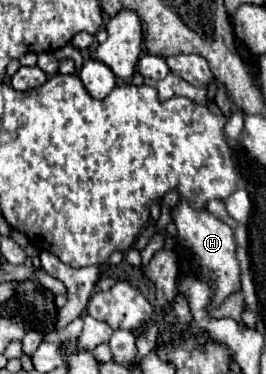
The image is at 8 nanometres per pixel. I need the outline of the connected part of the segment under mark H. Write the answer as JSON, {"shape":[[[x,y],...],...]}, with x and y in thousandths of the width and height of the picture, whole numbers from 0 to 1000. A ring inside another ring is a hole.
{"shape":[[[677,532],[677,543],[654,553],[647,586],[654,586],[654,602],[669,612],[669,644],[692,655],[692,666],[707,666],[722,676],[729,703],[744,709],[752,741],[767,751],[789,751],[789,741],[805,741],[812,794],[789,810],[789,821],[820,821],[857,789],[895,778],[902,762],[910,762],[902,757],[902,709],[895,709],[895,693],[887,693],[880,618],[850,596],[812,586],[797,570],[729,564],[692,532]]]}

